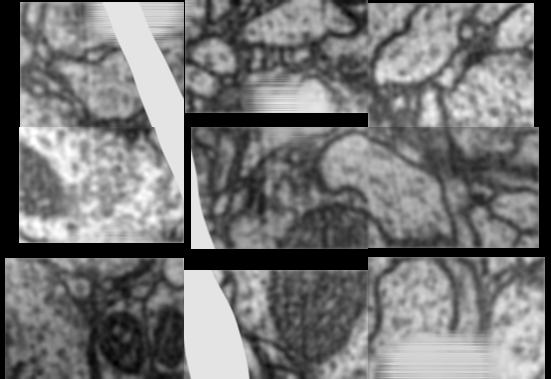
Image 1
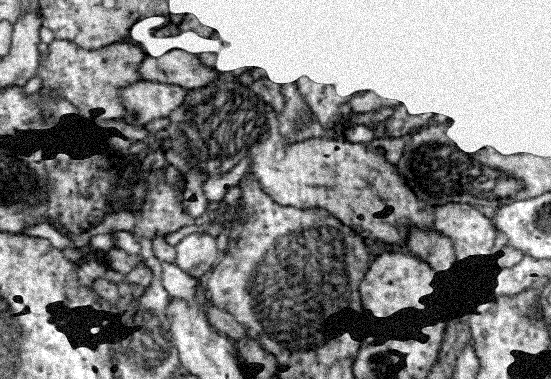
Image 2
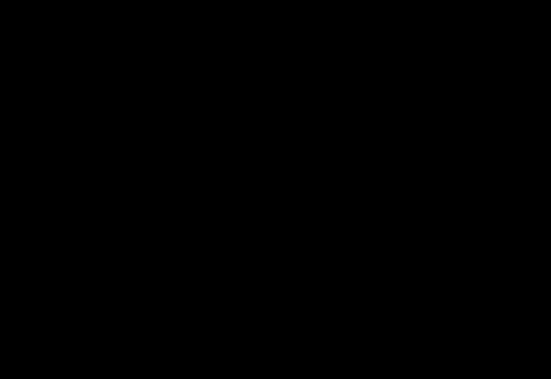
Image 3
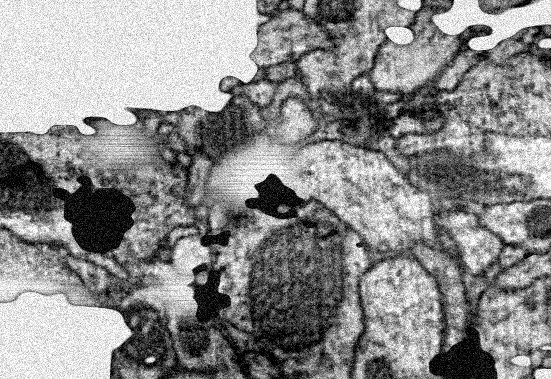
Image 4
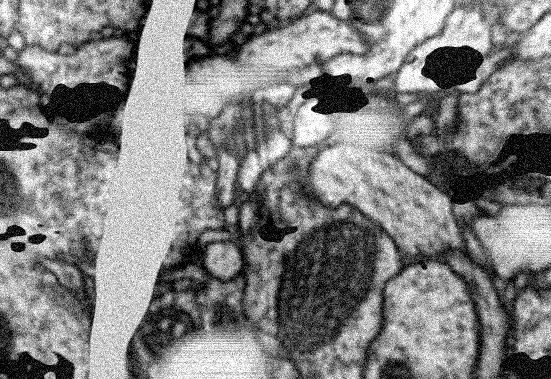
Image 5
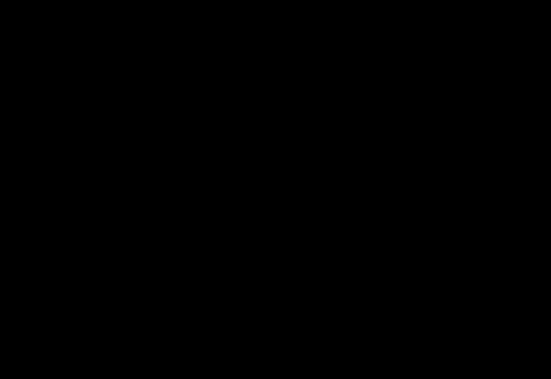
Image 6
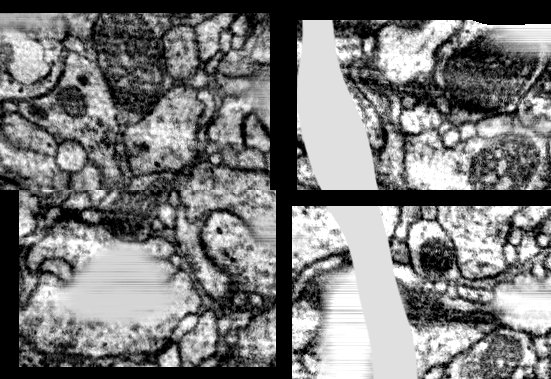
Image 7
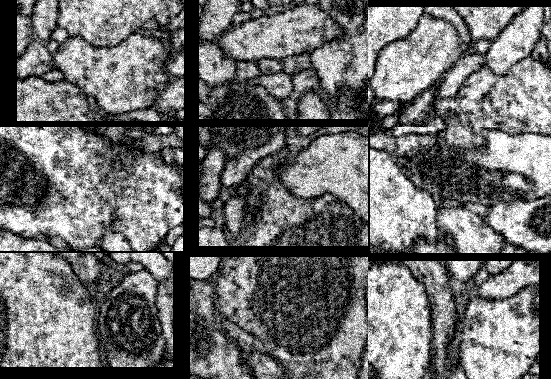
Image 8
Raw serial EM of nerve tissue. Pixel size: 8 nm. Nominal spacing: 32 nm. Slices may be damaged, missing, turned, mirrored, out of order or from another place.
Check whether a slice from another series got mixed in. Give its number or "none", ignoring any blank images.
7

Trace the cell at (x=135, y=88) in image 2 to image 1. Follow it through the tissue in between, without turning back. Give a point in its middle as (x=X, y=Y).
(x=200, y=83)

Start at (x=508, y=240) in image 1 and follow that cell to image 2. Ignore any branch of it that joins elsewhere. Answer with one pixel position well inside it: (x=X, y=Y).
(x=472, y=235)

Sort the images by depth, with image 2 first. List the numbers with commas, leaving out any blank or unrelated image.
2, 8, 4, 5, 1

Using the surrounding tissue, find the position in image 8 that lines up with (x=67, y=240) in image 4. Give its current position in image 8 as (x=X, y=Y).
(x=66, y=238)

